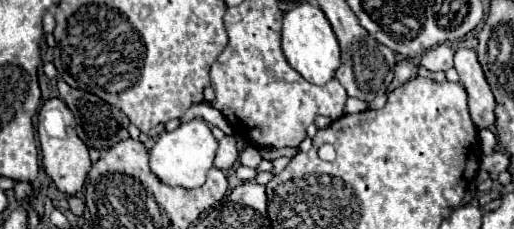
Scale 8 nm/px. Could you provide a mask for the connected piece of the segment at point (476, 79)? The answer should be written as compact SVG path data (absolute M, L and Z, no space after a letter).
M458 49L454 57L454 67L460 75L462 85L468 91L468 107L470 107L474 125L478 125L478 129L492 127L496 121L496 115L494 115L496 99L492 95L492 89L488 87L488 81L484 79L484 71L478 63L476 51Z

